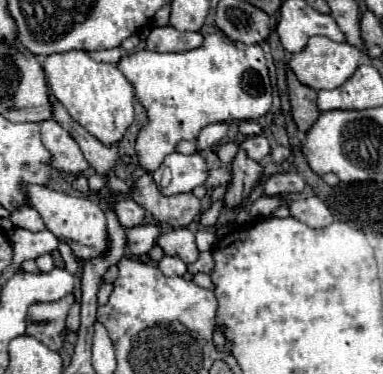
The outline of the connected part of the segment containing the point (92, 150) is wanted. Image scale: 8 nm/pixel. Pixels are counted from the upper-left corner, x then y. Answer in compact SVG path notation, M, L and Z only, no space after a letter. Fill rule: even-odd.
M49 92L51 96L51 104L53 104L53 120L59 122L69 134L71 138L79 144L85 160L97 170L97 174L101 174L105 178L105 174L109 174L119 158L119 152L117 152L117 144L113 144L111 148L103 146L97 138L93 138L83 126L79 126L69 114L67 110L61 106L61 102L57 102L53 98L53 94Z

